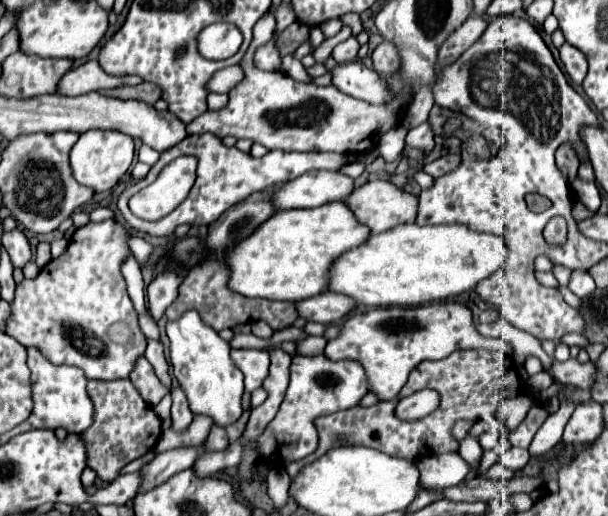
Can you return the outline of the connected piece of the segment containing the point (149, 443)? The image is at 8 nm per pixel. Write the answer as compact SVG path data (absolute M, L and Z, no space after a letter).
M130 379L88 381L88 395L96 409L94 425L82 433L88 445L88 467L92 467L102 481L112 483L120 477L122 467L156 447L162 435L162 421Z

